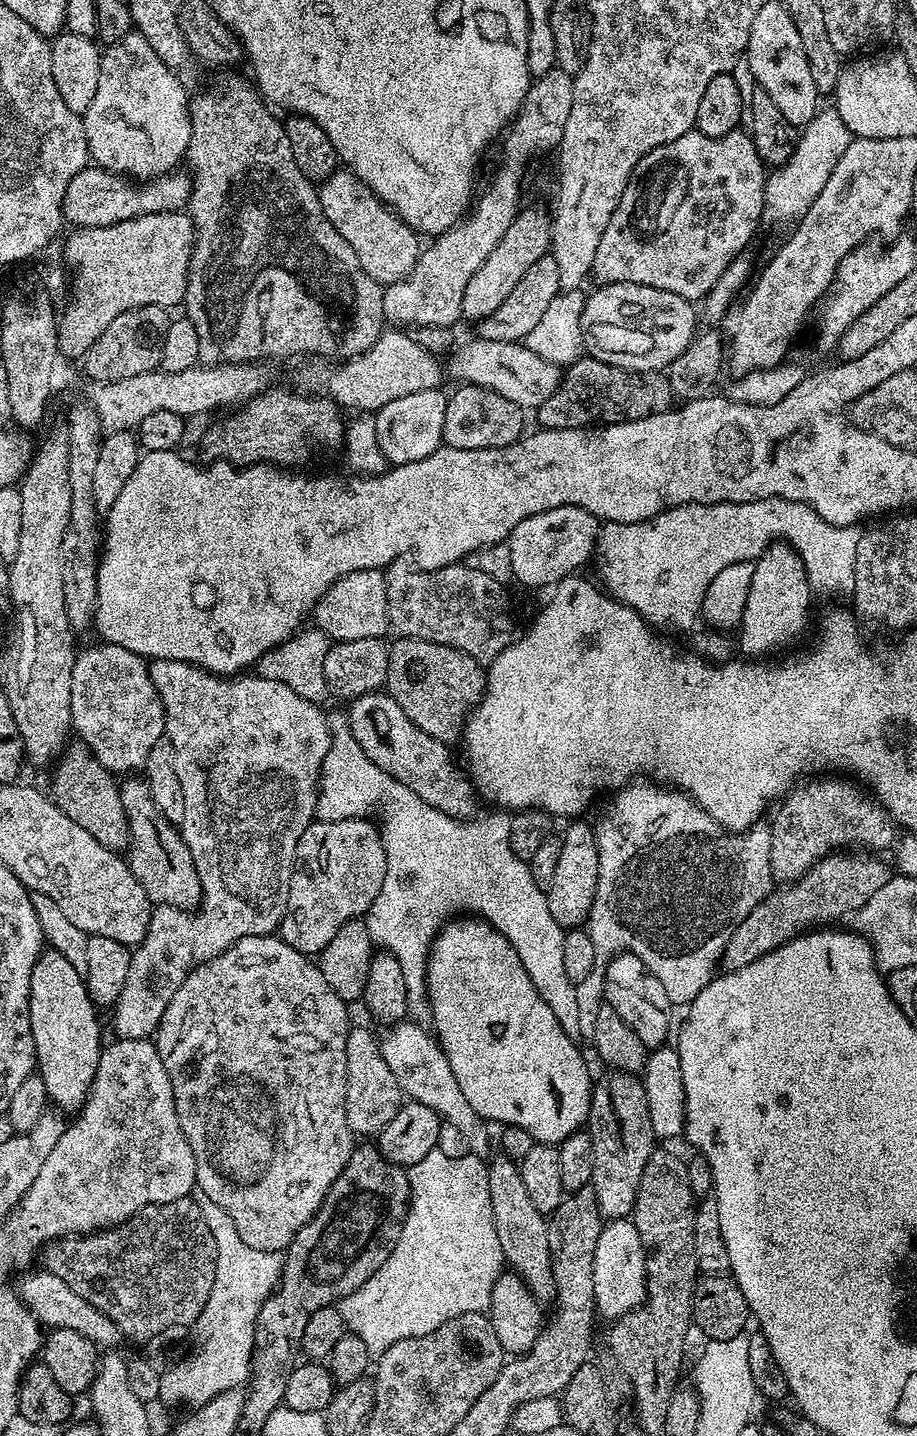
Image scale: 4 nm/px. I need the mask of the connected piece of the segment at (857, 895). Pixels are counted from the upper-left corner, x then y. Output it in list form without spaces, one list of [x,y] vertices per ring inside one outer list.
[[[852,850],[847,854],[833,854],[822,858],[813,868],[806,870],[802,878],[793,884],[785,884],[768,893],[768,897],[754,908],[736,927],[734,934],[724,947],[722,968],[724,972],[737,972],[750,962],[758,962],[766,954],[778,950],[795,936],[802,936],[809,930],[821,926],[832,926],[843,918],[866,906],[866,901],[876,891],[882,890],[894,874],[884,861],[885,857],[867,850]]]

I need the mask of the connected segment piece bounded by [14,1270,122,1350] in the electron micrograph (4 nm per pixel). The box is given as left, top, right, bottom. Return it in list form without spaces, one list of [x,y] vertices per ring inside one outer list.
[[[28,1270],[17,1275],[14,1280],[14,1291],[17,1298],[32,1311],[32,1315],[40,1321],[41,1325],[47,1326],[49,1329],[78,1330],[78,1334],[82,1334],[82,1338],[86,1338],[91,1344],[104,1350],[112,1350],[117,1347],[116,1343],[122,1340],[122,1333],[106,1314],[102,1314],[102,1310],[90,1306],[90,1302],[86,1302],[86,1298],[74,1294],[74,1290],[70,1290],[70,1286],[66,1286],[66,1282],[62,1282],[62,1278],[58,1278],[58,1274],[47,1270],[36,1271]]]

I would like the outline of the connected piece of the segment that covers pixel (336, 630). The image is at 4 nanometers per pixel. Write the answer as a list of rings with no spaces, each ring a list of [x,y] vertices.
[[[371,568],[340,577],[317,604],[314,624],[326,633],[332,642],[354,642],[360,638],[383,637],[384,631],[389,631],[390,628],[384,572],[379,568]]]

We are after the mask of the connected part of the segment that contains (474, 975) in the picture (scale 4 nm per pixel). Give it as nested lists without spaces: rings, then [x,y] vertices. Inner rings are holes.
[[[453,918],[436,933],[436,938],[432,941],[432,952],[428,955],[428,1007],[430,1024],[436,1027],[434,1036],[449,1059],[450,1069],[454,1072],[458,1087],[481,1118],[487,1122],[497,1120],[500,1126],[521,1127],[533,1137],[535,1143],[557,1146],[570,1134],[581,1131],[587,1125],[588,1111],[592,1105],[594,1076],[588,1073],[588,1064],[576,1045],[577,1041],[570,1034],[566,1034],[566,1030],[562,1030],[562,1022],[554,1018],[554,1010],[550,1010],[550,1006],[542,1002],[542,994],[538,994],[534,982],[530,982],[530,974],[526,974],[526,966],[522,966],[518,950],[514,950],[514,946],[510,946],[510,942],[506,942],[506,938],[491,924],[486,924],[479,918]]]

